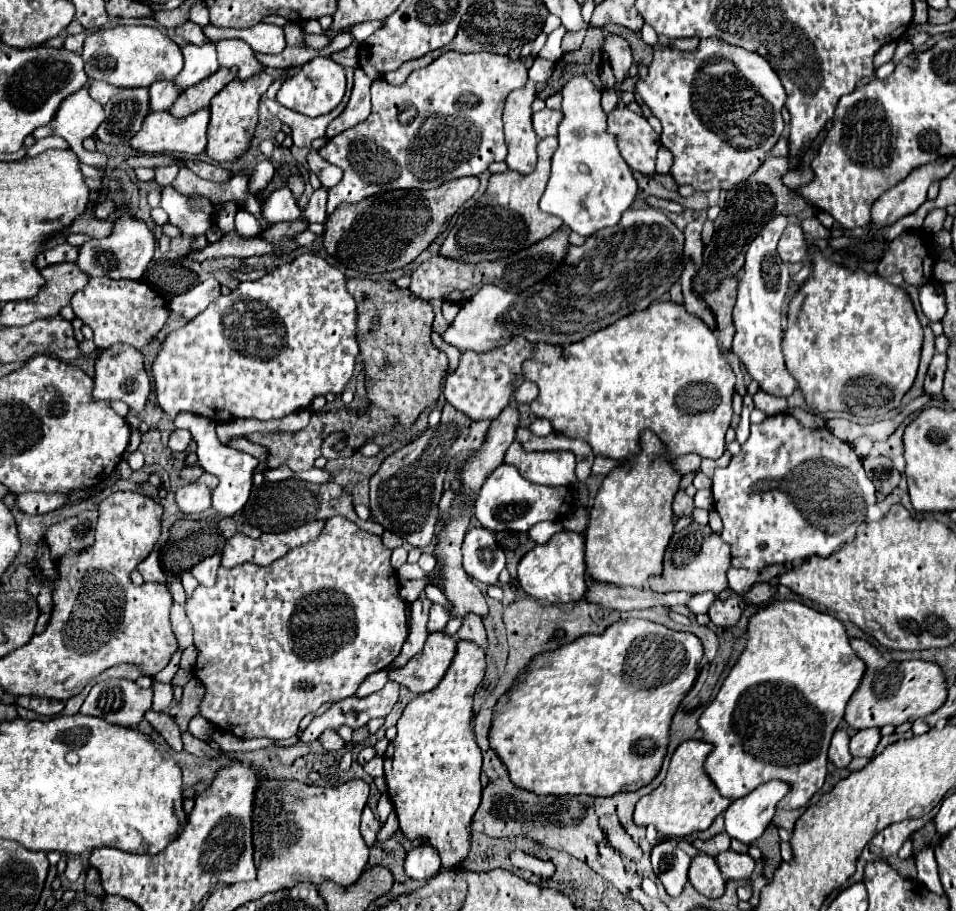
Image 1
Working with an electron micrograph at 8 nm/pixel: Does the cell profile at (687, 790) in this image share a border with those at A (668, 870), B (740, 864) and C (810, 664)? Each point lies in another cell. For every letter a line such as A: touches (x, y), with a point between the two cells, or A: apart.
A: touches (669, 838)
B: apart
C: touches (709, 775)

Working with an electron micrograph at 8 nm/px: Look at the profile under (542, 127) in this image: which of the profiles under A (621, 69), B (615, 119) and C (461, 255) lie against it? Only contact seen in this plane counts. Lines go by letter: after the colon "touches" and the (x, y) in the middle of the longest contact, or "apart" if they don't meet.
A: apart
B: apart
C: touches (547, 136)

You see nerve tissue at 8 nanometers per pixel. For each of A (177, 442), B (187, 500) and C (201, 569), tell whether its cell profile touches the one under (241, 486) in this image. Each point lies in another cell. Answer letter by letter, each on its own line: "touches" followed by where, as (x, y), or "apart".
A: touches (187, 429)
B: touches (211, 500)
C: apart

